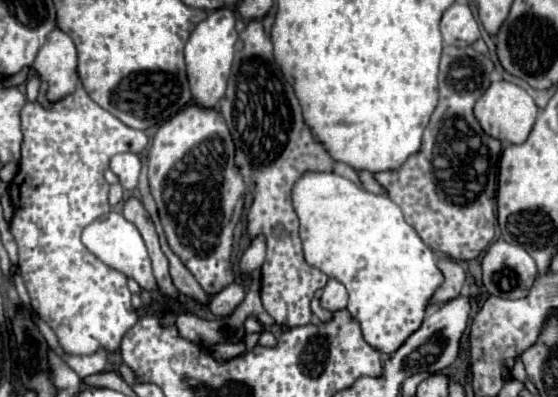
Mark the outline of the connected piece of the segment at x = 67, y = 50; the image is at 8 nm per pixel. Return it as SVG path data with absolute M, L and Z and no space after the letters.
M54 28L40 48L34 70L44 82L48 82L48 100L60 100L76 90L76 46L66 32Z

